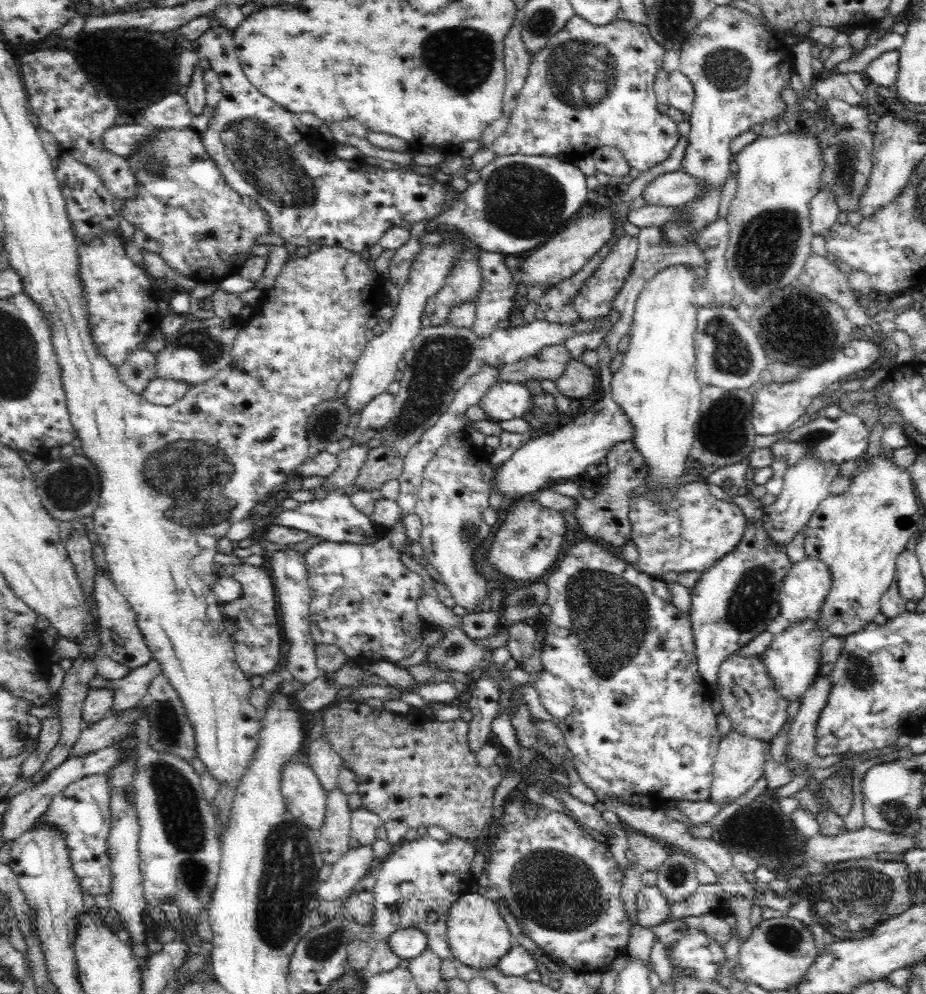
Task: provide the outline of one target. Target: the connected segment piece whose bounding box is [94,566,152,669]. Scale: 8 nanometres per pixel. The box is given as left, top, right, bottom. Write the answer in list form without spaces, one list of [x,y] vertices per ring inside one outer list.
[[[97,566],[96,578],[94,578],[94,601],[96,601],[98,609],[100,628],[99,640],[101,647],[99,652],[130,669],[140,668],[140,666],[150,662],[152,652],[148,649],[148,645],[144,641],[144,635],[142,635],[142,631],[138,627],[136,613],[134,613],[132,605],[128,603],[128,599],[124,595],[118,592],[110,577],[106,577],[103,572],[100,572]]]

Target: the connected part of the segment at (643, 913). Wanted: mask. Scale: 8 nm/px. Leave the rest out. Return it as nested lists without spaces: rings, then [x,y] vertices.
[[[643,886],[636,898],[636,919],[642,927],[652,929],[670,914],[670,904],[657,886]]]

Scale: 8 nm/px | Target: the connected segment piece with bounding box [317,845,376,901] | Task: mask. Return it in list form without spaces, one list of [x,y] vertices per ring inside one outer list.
[[[372,845],[348,849],[348,852],[333,864],[328,880],[320,884],[318,897],[324,901],[344,899],[375,863]]]

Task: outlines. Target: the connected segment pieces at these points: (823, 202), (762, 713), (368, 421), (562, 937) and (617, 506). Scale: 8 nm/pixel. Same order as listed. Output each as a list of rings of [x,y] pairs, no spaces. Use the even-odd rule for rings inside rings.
[[[822,187],[808,202],[808,210],[812,236],[826,236],[837,223],[836,218],[839,213],[834,191]]]
[[[738,654],[729,656],[719,668],[718,683],[721,685],[723,714],[729,718],[731,728],[736,733],[771,742],[786,726],[790,702],[772,687],[774,681],[770,677],[770,672],[766,671],[764,663],[758,656],[744,657]]]
[[[388,391],[375,396],[373,400],[362,410],[360,422],[355,432],[354,443],[364,443],[375,437],[377,432],[384,429],[384,425],[393,418],[394,396],[388,394]]]
[[[519,789],[505,802],[500,831],[495,836],[486,865],[488,887],[498,891],[512,916],[516,917],[521,932],[548,956],[583,974],[610,965],[616,957],[623,955],[629,941],[629,918],[620,901],[623,872],[608,846],[587,836],[569,816],[538,805],[536,818],[530,819],[525,808],[528,801],[525,791]]]
[[[632,441],[616,442],[612,448],[608,448],[607,465],[609,466],[606,486],[596,493],[592,500],[572,498],[576,501],[574,518],[579,528],[587,538],[595,542],[603,542],[613,552],[620,554],[621,546],[630,539],[631,524],[629,521],[629,494],[636,486],[644,484],[644,478],[648,476],[648,465],[644,463],[644,457]]]

